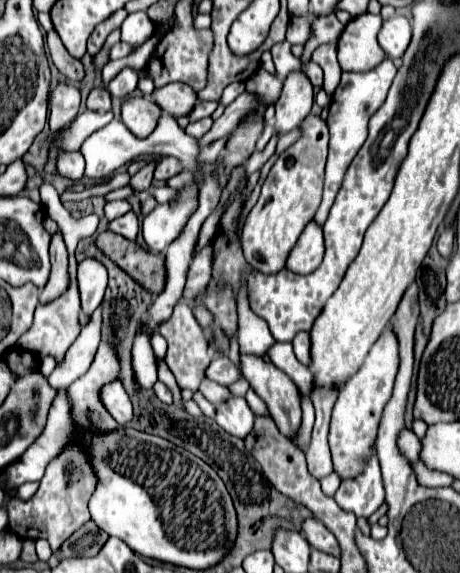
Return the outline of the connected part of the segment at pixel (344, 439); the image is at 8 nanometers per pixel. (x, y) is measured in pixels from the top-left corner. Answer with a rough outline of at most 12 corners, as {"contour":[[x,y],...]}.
{"contour":[[387,328],[339,390],[333,472],[361,476],[399,364]]}

